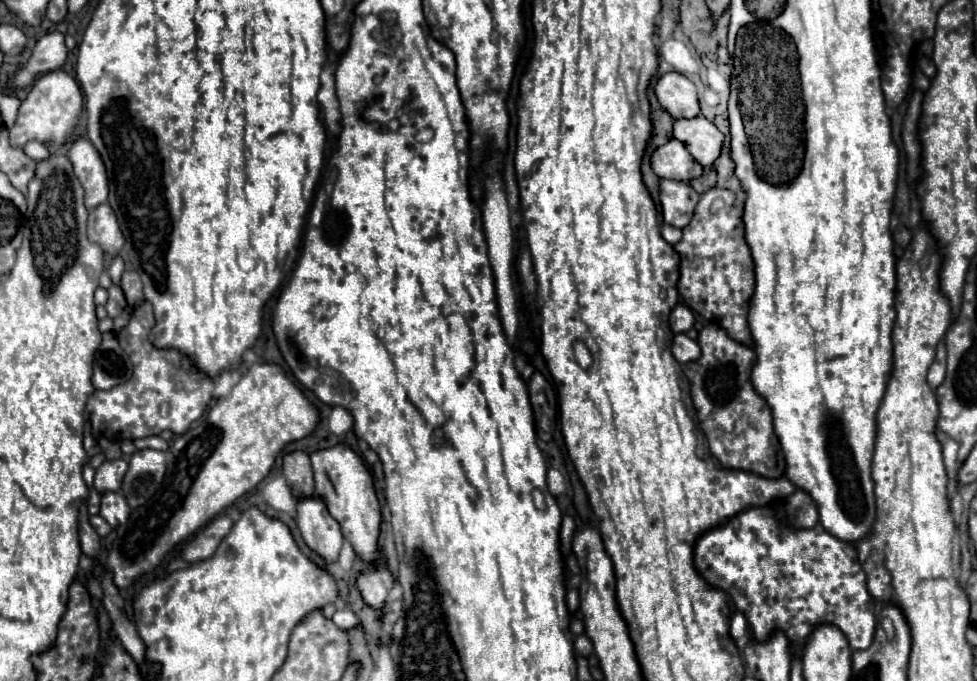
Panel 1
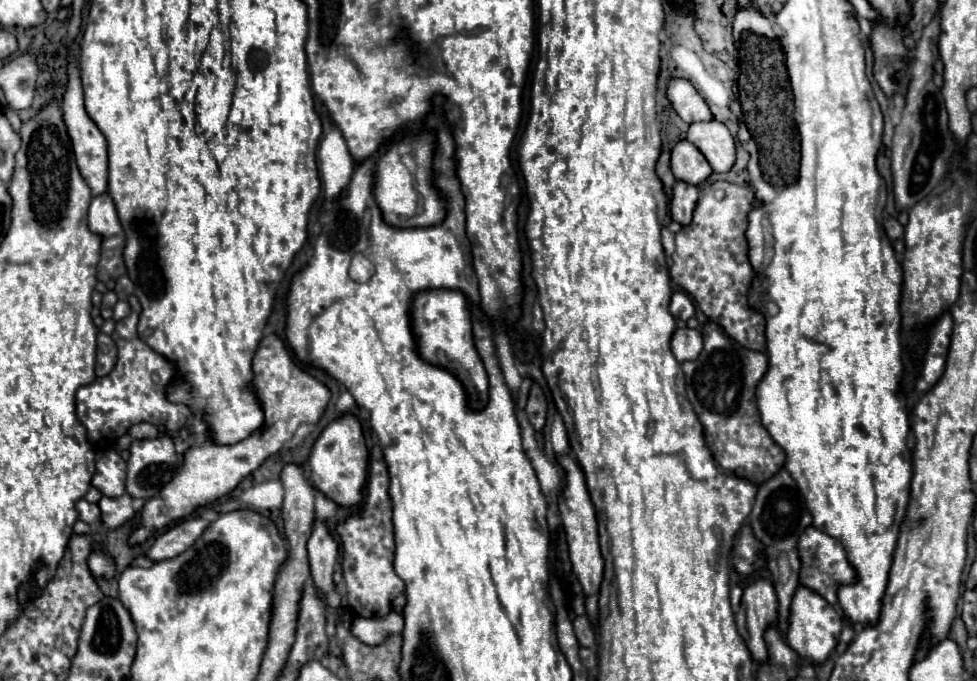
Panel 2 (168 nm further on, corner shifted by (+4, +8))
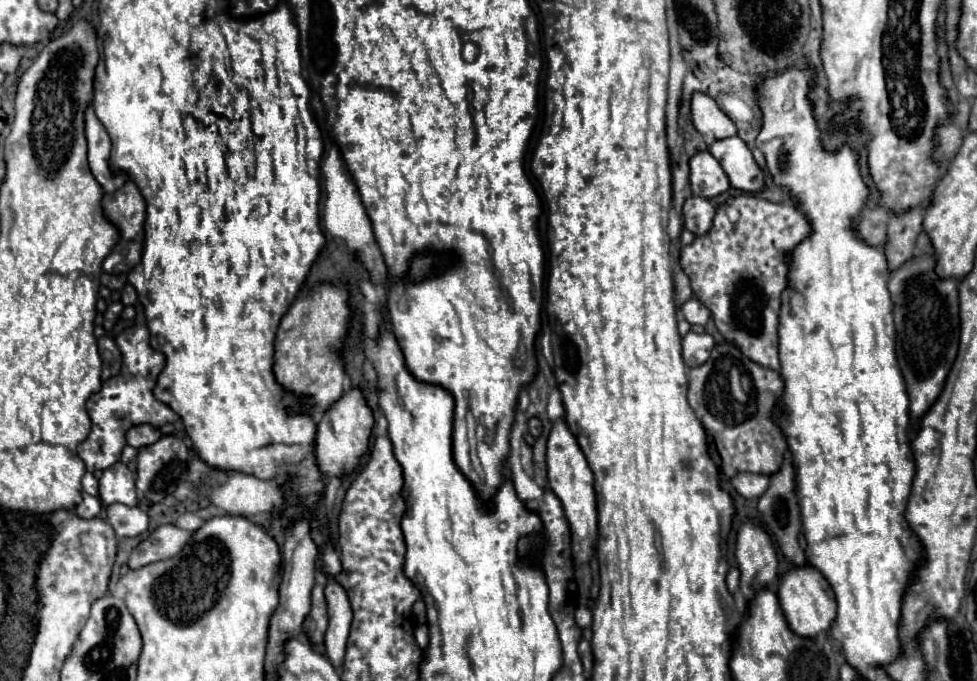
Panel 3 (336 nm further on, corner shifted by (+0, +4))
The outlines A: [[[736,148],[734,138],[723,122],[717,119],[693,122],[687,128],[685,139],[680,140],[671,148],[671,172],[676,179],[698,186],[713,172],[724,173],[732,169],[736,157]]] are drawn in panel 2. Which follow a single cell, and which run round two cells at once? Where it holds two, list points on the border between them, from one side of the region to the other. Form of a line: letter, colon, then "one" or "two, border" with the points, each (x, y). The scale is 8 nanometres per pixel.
A: two, border (685, 139), (701, 153), (713, 171)

